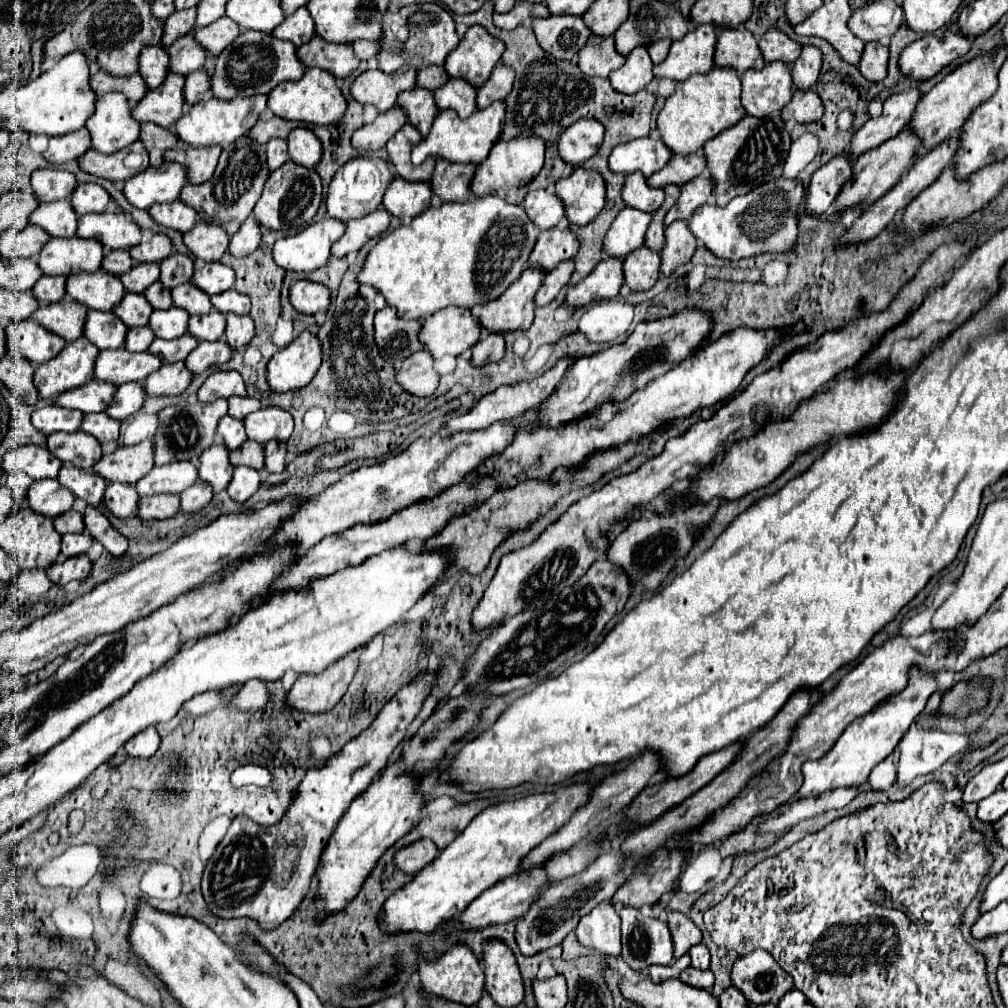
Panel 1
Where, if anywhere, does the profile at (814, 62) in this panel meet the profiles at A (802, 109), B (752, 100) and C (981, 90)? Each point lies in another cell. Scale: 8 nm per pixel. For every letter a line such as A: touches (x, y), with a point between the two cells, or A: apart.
A: touches (803, 89)
B: touches (791, 78)
C: apart

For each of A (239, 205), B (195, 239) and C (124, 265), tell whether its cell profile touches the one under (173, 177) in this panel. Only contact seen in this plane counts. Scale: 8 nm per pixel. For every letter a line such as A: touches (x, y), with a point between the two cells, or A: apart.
A: touches (181, 189)
B: apart
C: apart

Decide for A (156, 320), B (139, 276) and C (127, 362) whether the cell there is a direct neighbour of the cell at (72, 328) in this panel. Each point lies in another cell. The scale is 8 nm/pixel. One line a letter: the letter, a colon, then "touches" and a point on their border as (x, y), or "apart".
A: apart
B: apart
C: apart

